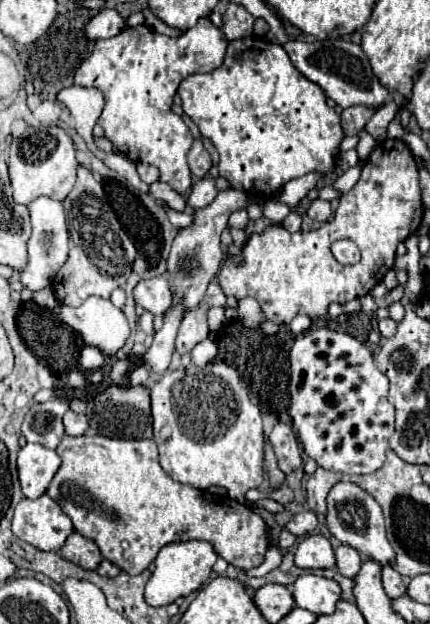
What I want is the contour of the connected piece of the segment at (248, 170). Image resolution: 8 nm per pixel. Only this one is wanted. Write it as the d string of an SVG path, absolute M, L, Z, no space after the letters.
M240 38L228 42L224 64L206 74L190 74L178 86L184 114L210 138L220 154L218 170L232 188L242 188L260 200L272 200L276 192L292 178L312 170L328 174L336 166L338 144L344 138L340 116L326 104L324 90L304 78L290 62L280 44L262 38Z

